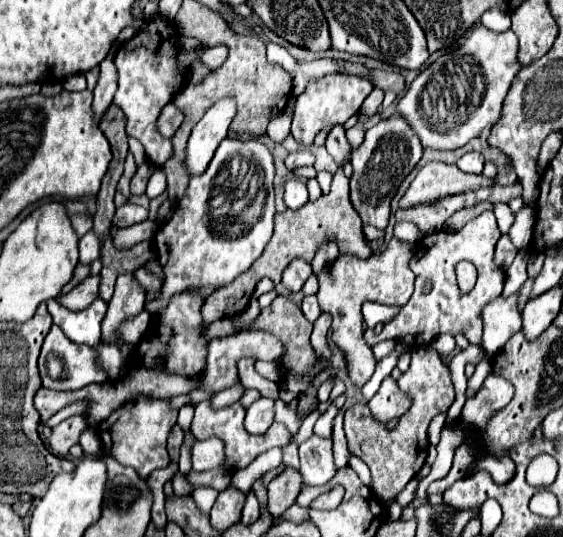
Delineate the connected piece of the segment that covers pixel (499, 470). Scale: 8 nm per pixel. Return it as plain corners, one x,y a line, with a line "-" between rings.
486,457
486,459
475,460
466,471
465,477
469,477
479,470
488,471
496,483
506,483
514,475
514,461
510,457
502,457
502,459

